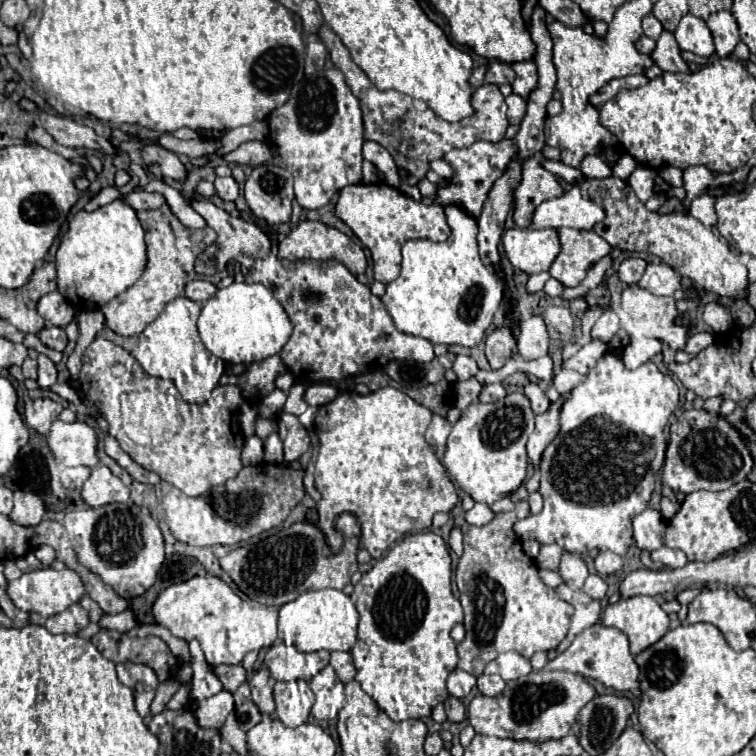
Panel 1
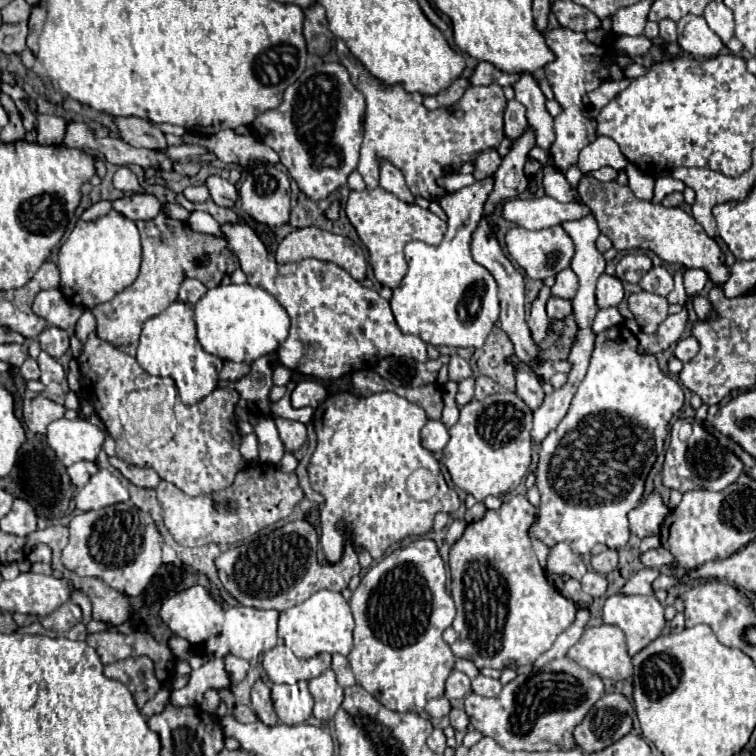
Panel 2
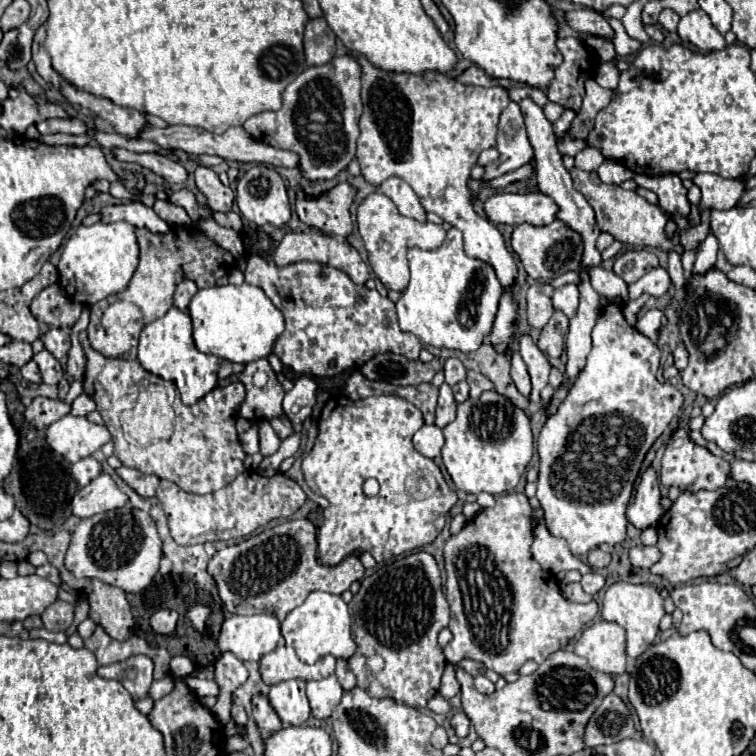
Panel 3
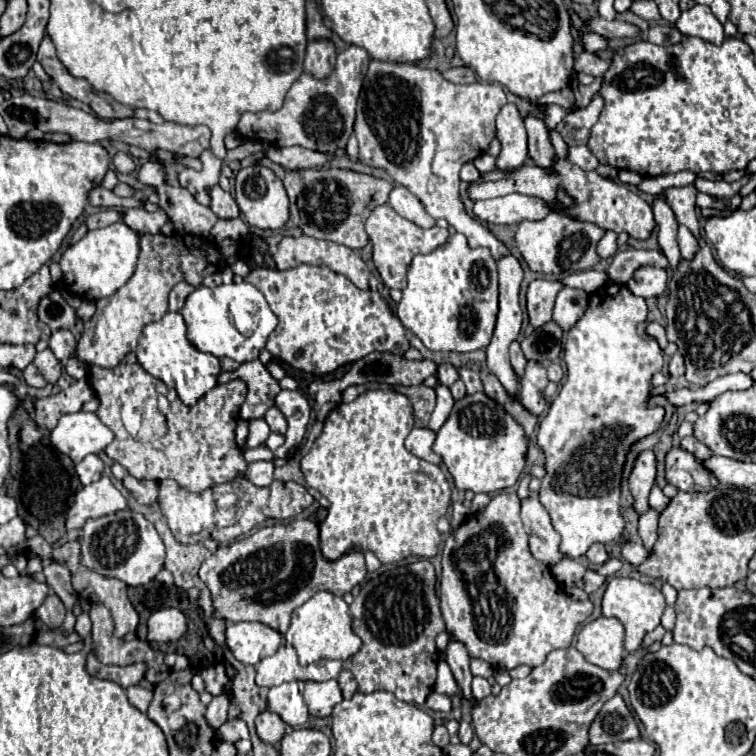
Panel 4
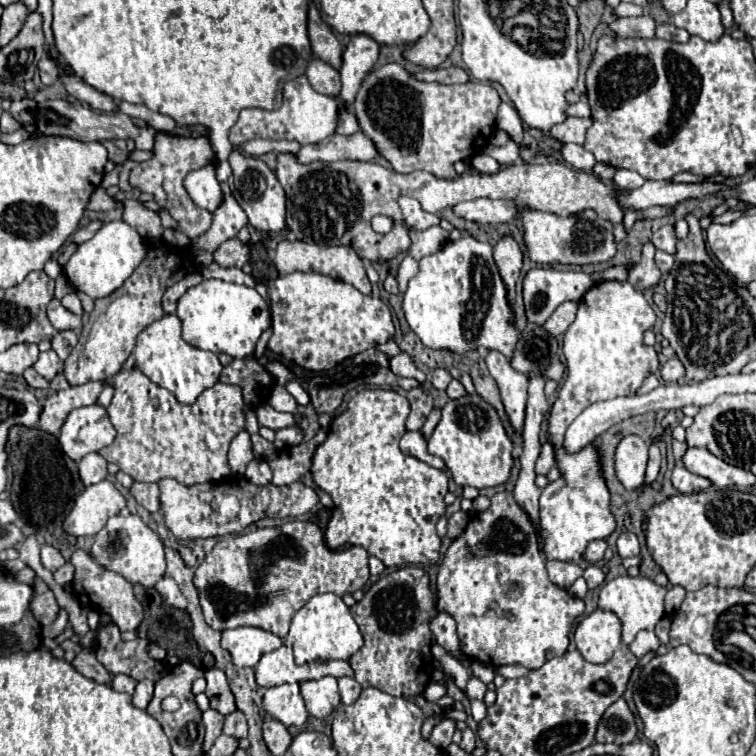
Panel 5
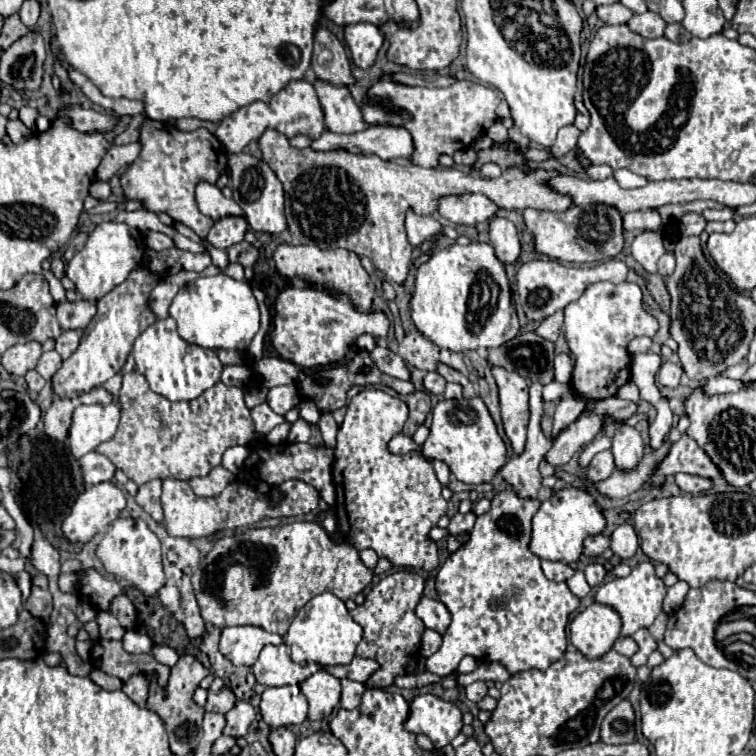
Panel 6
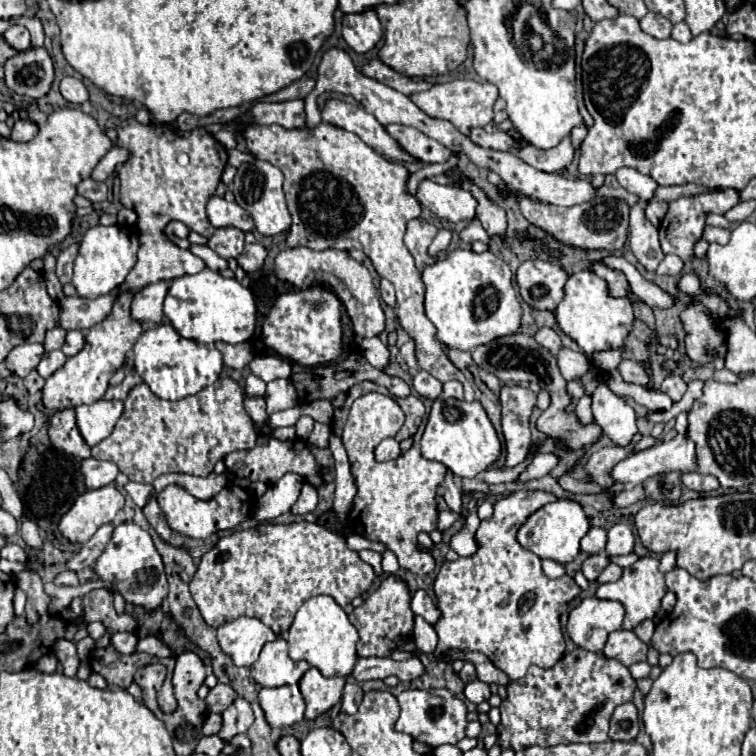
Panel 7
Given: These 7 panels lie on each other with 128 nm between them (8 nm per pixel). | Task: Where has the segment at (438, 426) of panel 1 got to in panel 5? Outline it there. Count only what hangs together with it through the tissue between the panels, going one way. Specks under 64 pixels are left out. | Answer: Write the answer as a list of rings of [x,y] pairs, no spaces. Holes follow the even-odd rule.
[[[406,432],[406,434],[400,438],[400,450],[402,450],[404,454],[410,454],[410,456],[426,462],[428,466],[434,466],[434,468],[438,468],[438,470],[446,470],[444,460],[440,460],[438,456],[428,454],[428,450],[426,450],[426,438],[422,436],[422,432]]]

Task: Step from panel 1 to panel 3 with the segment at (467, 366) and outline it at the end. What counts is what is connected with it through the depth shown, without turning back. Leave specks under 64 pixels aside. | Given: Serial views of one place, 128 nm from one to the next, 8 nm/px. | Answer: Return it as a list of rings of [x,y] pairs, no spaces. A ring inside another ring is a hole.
[[[448,358],[444,364],[444,376],[446,376],[446,384],[454,386],[466,378],[466,368],[458,358]]]

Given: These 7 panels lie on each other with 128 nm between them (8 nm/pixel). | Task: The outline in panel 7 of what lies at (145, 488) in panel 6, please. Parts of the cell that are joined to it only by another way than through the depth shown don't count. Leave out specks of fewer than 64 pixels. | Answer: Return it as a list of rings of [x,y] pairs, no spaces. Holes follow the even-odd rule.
[[[214,472],[204,478],[192,476],[192,474],[162,474],[152,482],[156,492],[164,490],[170,484],[178,484],[182,488],[188,488],[188,492],[200,500],[210,500],[212,496],[216,496],[216,492],[220,492],[220,488],[224,488],[228,484],[228,476],[226,474],[216,476]],[[150,500],[150,502],[144,506],[144,516],[146,516],[146,520],[150,522],[150,526],[160,534],[160,538],[162,538],[166,544],[170,544],[172,530],[168,528],[166,518],[164,518],[164,514],[162,514],[162,510],[160,510],[160,506],[158,506],[156,500]]]

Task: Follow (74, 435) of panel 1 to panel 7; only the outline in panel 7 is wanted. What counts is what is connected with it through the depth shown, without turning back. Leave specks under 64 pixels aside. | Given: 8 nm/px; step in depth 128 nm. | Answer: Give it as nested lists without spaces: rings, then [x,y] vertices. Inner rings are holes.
[[[98,400],[90,406],[86,404],[78,406],[76,422],[86,444],[96,446],[100,440],[110,436],[122,410],[124,410],[124,404],[120,400]]]

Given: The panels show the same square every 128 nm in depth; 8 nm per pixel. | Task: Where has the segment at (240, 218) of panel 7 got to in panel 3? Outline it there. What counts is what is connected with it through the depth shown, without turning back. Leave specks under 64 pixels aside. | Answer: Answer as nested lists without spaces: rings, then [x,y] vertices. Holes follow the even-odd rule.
[[[114,148],[112,152],[122,162],[134,162],[134,164],[140,164],[144,168],[150,168],[152,172],[160,174],[170,184],[182,184],[188,178],[186,168],[180,162],[176,162],[176,160],[168,158],[168,156],[162,156],[162,154],[156,154],[156,152],[152,152],[152,154],[150,152],[134,154],[134,152],[120,150],[120,148]]]

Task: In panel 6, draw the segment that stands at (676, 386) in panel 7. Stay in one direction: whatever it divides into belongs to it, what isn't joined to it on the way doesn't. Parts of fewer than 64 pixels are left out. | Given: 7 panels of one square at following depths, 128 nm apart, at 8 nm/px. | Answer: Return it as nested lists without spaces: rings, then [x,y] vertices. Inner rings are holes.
[[[666,362],[662,364],[660,372],[658,372],[658,382],[666,388],[676,388],[680,384],[680,376],[684,374],[682,366],[678,364],[672,364],[672,362]]]

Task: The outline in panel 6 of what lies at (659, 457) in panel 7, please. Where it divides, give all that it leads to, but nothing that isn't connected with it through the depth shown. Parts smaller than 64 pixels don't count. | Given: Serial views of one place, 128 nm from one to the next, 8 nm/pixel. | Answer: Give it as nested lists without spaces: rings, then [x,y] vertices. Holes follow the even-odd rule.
[[[682,434],[682,438],[670,446],[668,454],[658,464],[652,478],[664,478],[678,472],[722,480],[720,470],[712,464],[712,460],[708,460],[708,456],[704,456],[704,450],[698,448],[698,444],[688,434]]]

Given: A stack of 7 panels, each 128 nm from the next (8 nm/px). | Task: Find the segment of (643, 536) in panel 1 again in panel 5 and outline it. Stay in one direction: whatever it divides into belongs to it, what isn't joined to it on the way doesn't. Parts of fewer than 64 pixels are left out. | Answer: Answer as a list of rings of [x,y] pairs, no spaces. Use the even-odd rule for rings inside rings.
[[[624,436],[616,446],[614,472],[626,490],[644,486],[644,472],[648,462],[648,446],[640,436]]]

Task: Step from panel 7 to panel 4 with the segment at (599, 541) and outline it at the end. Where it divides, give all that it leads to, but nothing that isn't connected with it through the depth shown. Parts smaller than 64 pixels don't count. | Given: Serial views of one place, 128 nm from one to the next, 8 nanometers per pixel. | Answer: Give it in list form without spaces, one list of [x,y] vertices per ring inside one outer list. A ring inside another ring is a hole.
[[[592,544],[592,546],[588,548],[586,556],[588,556],[588,560],[590,560],[592,564],[596,564],[596,566],[600,566],[600,564],[604,564],[604,562],[608,560],[608,554],[606,554],[604,544]]]

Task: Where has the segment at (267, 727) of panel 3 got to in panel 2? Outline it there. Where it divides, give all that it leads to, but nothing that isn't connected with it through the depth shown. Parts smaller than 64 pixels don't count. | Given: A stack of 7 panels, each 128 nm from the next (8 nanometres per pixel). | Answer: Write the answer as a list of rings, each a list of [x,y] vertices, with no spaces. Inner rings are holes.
[[[258,680],[252,686],[252,708],[254,708],[260,722],[264,722],[268,726],[278,724],[278,716],[274,712],[272,698],[270,698],[270,686],[264,680]]]

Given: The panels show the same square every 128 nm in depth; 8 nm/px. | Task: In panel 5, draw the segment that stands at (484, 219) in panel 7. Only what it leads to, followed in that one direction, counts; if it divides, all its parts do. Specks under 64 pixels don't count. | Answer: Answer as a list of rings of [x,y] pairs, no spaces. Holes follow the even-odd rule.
[[[512,236],[500,238],[498,244],[494,246],[494,260],[496,260],[500,276],[508,288],[510,304],[514,304],[514,286],[516,286],[516,280],[518,280],[520,268],[522,268],[522,252],[520,252],[518,242]]]

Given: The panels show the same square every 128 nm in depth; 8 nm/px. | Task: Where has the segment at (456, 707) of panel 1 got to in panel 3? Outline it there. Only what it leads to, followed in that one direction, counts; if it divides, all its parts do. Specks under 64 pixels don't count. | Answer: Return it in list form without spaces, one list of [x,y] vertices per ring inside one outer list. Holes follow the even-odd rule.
[[[456,712],[452,718],[452,728],[456,730],[458,738],[466,738],[468,736],[468,728],[470,728],[470,720],[464,712]]]

